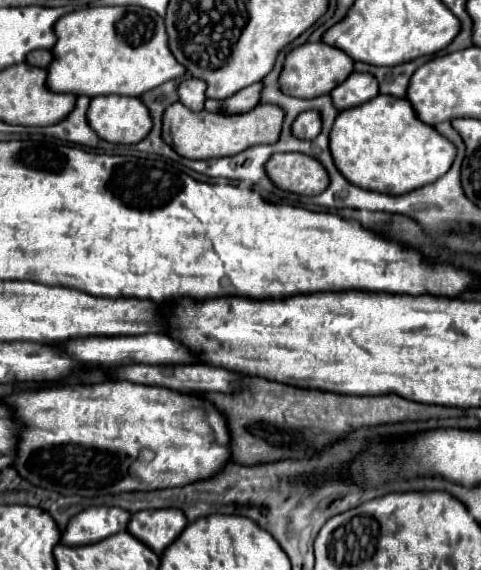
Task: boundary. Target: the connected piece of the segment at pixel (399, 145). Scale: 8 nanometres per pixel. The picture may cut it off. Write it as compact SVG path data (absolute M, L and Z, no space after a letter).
M378 95L364 105L338 113L330 131L330 153L346 181L360 189L402 195L440 179L452 165L454 145L434 127L416 119L410 101Z

